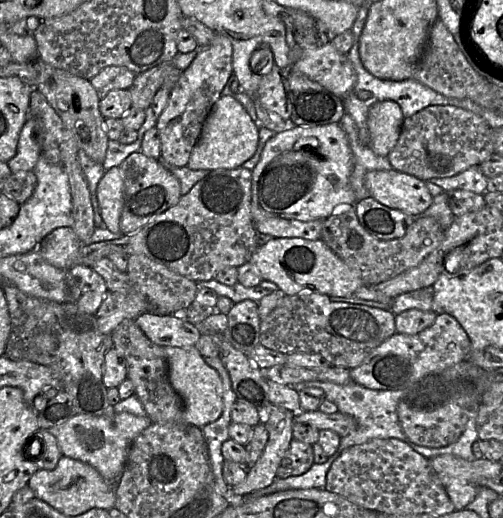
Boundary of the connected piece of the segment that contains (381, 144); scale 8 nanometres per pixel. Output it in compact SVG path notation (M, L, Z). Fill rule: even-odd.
M393 100L375 103L368 113L369 147L379 156L387 157L397 144L403 121L402 110Z

